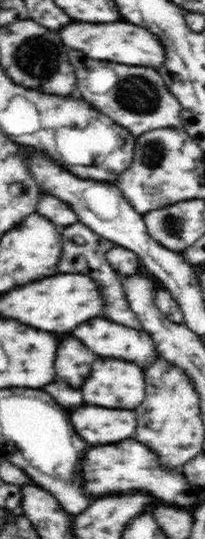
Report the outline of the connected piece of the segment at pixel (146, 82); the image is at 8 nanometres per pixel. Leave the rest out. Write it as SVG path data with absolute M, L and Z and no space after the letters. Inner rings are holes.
M69 49L69 61L73 63L75 75L79 75L76 95L87 100L96 110L109 116L111 121L127 128L134 136L165 127L184 129L183 111L179 99L172 95L168 85L163 81L163 76L155 68L111 63L111 61L95 61L79 53L77 49ZM101 69L113 73L115 77L113 88L108 93L91 93L95 91L93 87L89 87L91 71L101 71Z

